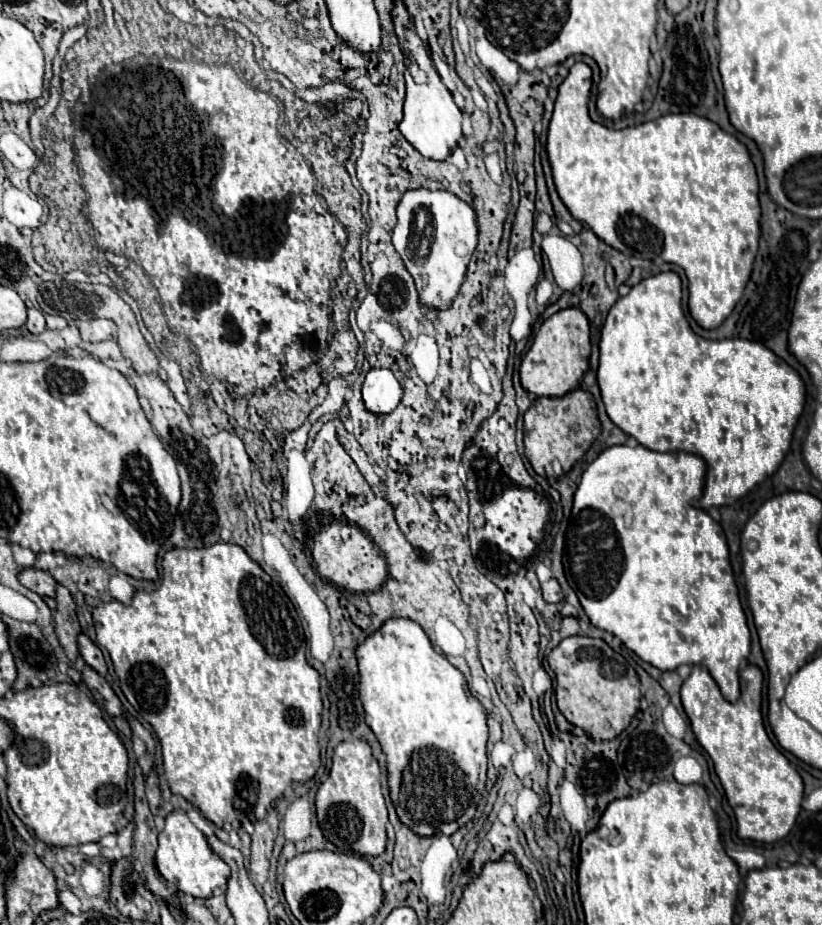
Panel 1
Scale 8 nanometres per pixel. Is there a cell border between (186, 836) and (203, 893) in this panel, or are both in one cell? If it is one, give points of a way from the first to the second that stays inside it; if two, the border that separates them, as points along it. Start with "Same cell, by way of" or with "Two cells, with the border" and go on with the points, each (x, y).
Same cell, by way of (202, 873)

